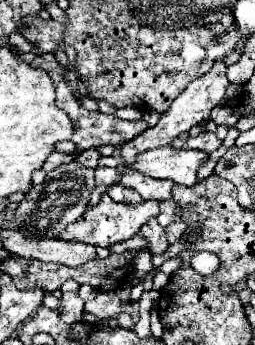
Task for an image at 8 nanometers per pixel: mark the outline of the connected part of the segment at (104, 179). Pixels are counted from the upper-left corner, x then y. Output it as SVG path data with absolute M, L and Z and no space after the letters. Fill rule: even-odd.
M106 166L96 168L96 188L90 196L90 206L100 202L102 192L106 192L108 186L112 186L116 182L116 178L118 178L118 170L112 170L112 168L106 168Z

